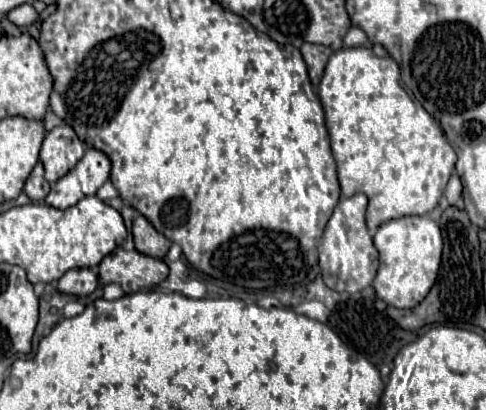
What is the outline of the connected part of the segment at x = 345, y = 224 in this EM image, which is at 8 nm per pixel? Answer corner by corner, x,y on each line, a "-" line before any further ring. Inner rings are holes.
354,194
350,198
342,198
330,216
322,242
320,242
320,270
324,284
336,292
360,292
372,286
378,272
378,250
372,242
372,236
366,228
366,194

